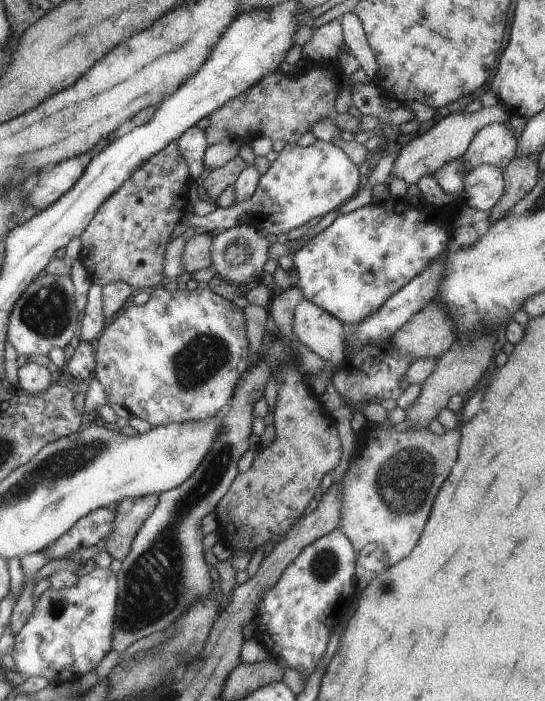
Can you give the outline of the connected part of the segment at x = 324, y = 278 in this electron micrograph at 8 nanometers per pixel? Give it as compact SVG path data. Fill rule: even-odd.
M388 200L382 204L369 203L348 214L336 218L332 224L316 236L309 238L293 256L302 298L326 310L334 318L338 318L347 327L354 326L380 310L380 306L402 286L408 284L414 276L418 276L428 262L438 258L442 250L453 243L448 228L454 221L455 209L434 210L426 202L425 208L411 207L408 200ZM369 272L374 276L372 282L364 282L362 275Z

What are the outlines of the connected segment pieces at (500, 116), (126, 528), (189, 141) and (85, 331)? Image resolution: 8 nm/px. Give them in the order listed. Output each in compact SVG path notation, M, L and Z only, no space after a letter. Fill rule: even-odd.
M499 104L490 107L483 107L472 113L454 112L445 114L444 117L422 136L410 140L398 152L398 158L394 160L389 178L402 178L407 184L416 184L424 174L433 175L446 162L452 162L454 158L460 158L468 151L470 143L476 132L489 124L504 124L509 122L510 114Z
M158 493L128 497L113 505L116 518L112 522L112 534L105 540L105 547L113 559L122 560L129 552L136 534L160 500Z
M196 125L191 126L177 138L177 142L179 143L182 158L188 164L189 180L191 182L200 181L206 172L203 158L205 150L209 147L205 131Z
M92 284L87 294L87 304L80 318L81 340L89 342L104 330L102 287Z

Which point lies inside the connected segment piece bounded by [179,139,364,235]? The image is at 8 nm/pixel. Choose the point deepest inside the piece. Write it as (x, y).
(306, 182)

